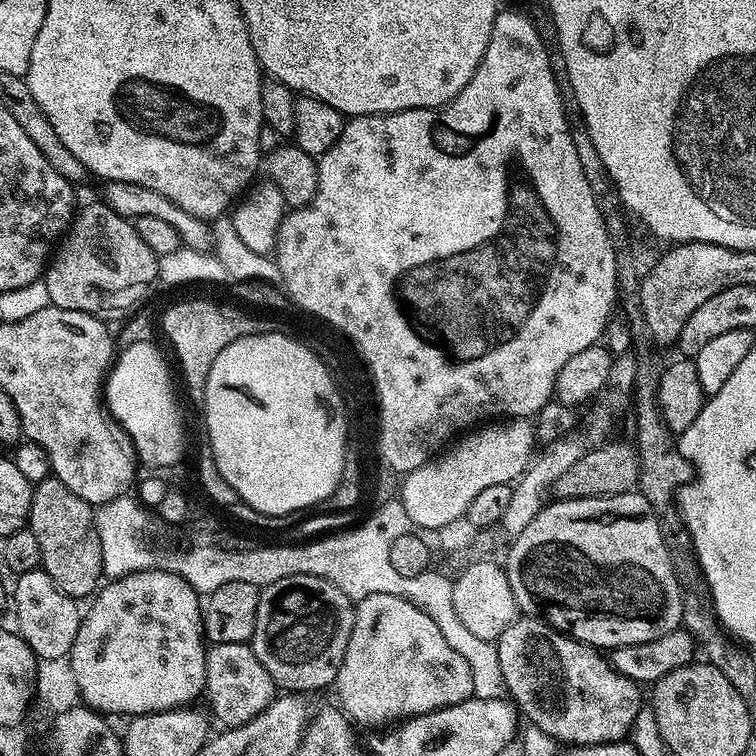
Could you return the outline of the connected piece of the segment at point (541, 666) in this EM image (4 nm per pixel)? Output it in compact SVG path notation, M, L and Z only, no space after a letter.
M518 618L510 626L506 626L506 630L502 630L495 646L507 695L529 725L544 731L564 746L614 744L623 741L631 733L642 707L641 685L618 674L609 659L591 644L583 644L581 640L565 636L539 618Z

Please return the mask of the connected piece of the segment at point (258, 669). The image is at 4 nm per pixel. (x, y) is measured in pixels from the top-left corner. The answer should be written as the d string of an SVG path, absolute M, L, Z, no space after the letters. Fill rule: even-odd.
M238 642L213 644L207 649L204 690L211 715L215 719L217 716L224 728L237 728L250 722L250 718L258 718L258 714L262 714L262 710L266 710L278 695L277 684L266 666L258 662L258 654L254 654L251 643Z

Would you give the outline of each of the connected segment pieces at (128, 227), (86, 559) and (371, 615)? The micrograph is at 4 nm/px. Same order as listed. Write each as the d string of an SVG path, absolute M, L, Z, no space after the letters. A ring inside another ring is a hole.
M103 202L88 204L75 213L42 277L51 307L93 314L105 314L138 303L148 284L157 280L158 257L154 250L138 238L133 221L114 214L112 207Z
M49 478L33 487L26 527L38 538L38 547L42 549L40 567L54 578L54 586L62 594L80 602L83 596L91 597L101 587L104 567L93 505L78 498L74 490L66 490L60 480Z
M370 594L359 600L355 610L354 630L350 630L350 642L336 675L334 691L340 699L339 707L357 725L388 726L401 718L421 716L471 698L474 678L470 674L470 665L450 642L446 642L430 614L418 610L414 602L406 602L406 598L394 594Z

